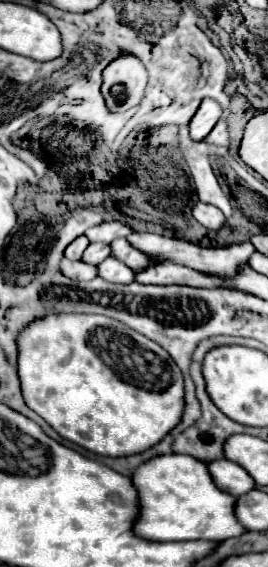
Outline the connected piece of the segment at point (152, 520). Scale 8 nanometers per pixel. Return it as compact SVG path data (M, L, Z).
M162 454L142 462L134 474L132 484L142 504L142 516L134 520L134 532L146 540L174 542L174 540L214 540L236 538L246 530L234 516L234 496L222 492L212 482L206 464L186 454Z

